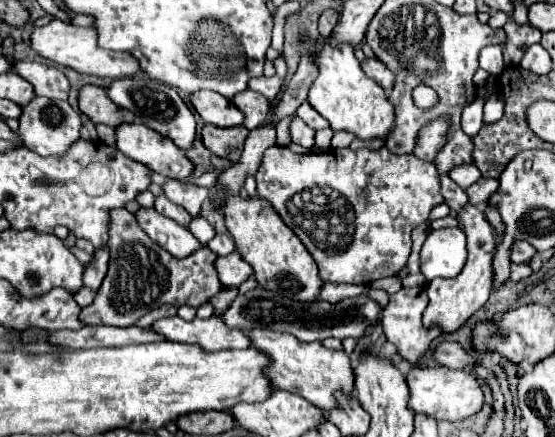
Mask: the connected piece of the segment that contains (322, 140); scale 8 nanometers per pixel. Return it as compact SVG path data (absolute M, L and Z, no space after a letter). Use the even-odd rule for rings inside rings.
M319 130L315 134L315 144L313 144L313 152L321 152L321 150L331 150L331 138L333 138L333 130Z

